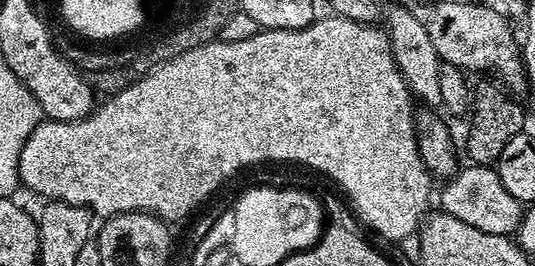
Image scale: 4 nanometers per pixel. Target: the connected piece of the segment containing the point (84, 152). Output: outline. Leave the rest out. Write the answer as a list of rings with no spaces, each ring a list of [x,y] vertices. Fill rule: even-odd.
[[[339,17],[317,18],[302,29],[257,30],[254,37],[246,41],[213,41],[198,44],[188,52],[166,60],[141,74],[126,89],[109,94],[104,104],[97,106],[84,119],[62,121],[48,119],[37,123],[30,133],[20,154],[20,183],[28,186],[36,195],[70,207],[87,207],[96,217],[120,215],[123,211],[149,211],[159,219],[173,221],[184,219],[207,195],[212,195],[239,167],[251,163],[264,163],[267,159],[281,159],[284,163],[305,163],[324,175],[329,175],[348,194],[354,210],[372,231],[384,239],[408,239],[417,234],[422,220],[429,214],[428,198],[433,198],[433,176],[426,169],[416,144],[416,122],[412,115],[414,97],[392,56],[387,31],[376,25],[359,23],[353,19]]]

